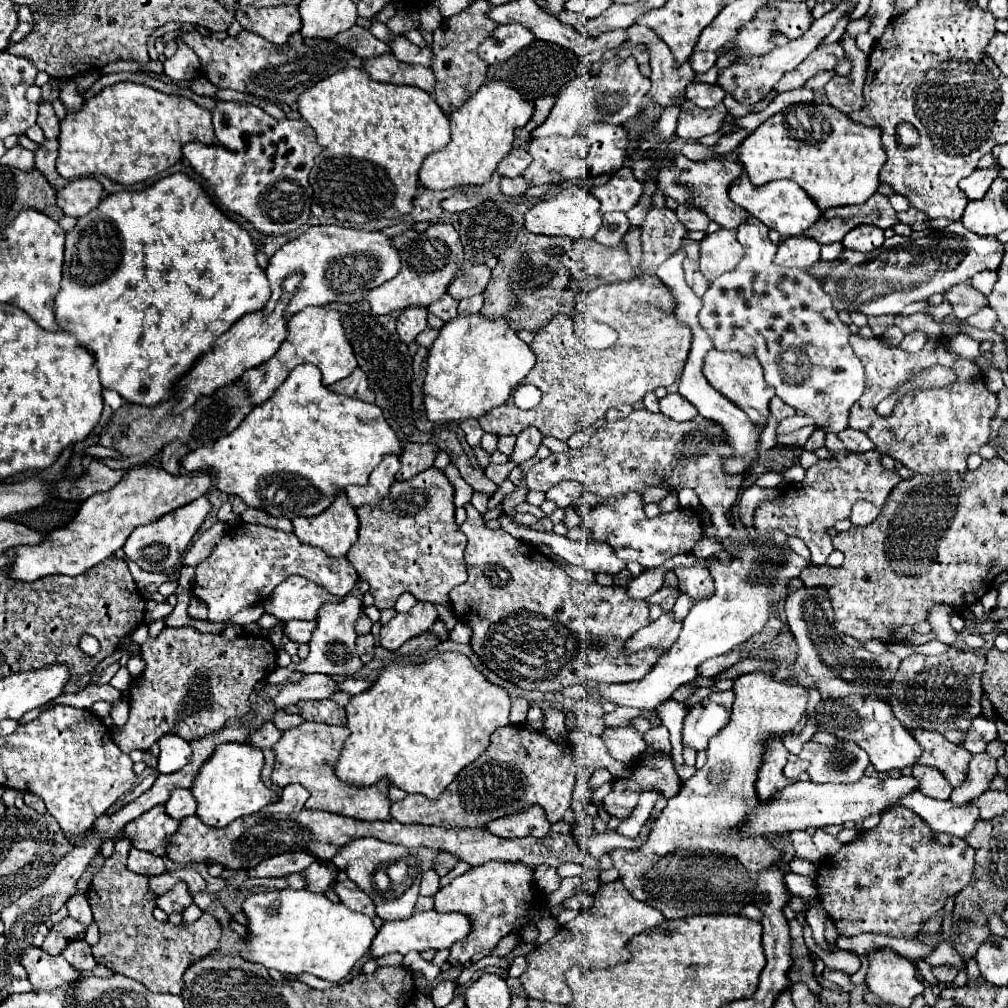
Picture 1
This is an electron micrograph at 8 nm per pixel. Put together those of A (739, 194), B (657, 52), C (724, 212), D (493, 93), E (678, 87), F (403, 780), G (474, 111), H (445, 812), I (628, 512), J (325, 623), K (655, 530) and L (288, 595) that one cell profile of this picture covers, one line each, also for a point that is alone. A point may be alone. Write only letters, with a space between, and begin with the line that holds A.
A
B E
C
D G
F
H
I K
J
L

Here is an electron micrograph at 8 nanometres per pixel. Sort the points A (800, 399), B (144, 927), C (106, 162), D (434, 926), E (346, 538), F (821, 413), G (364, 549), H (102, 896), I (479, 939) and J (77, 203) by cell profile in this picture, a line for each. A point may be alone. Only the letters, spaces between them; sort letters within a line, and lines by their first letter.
A F
B H
C
D
E
G
I
J

